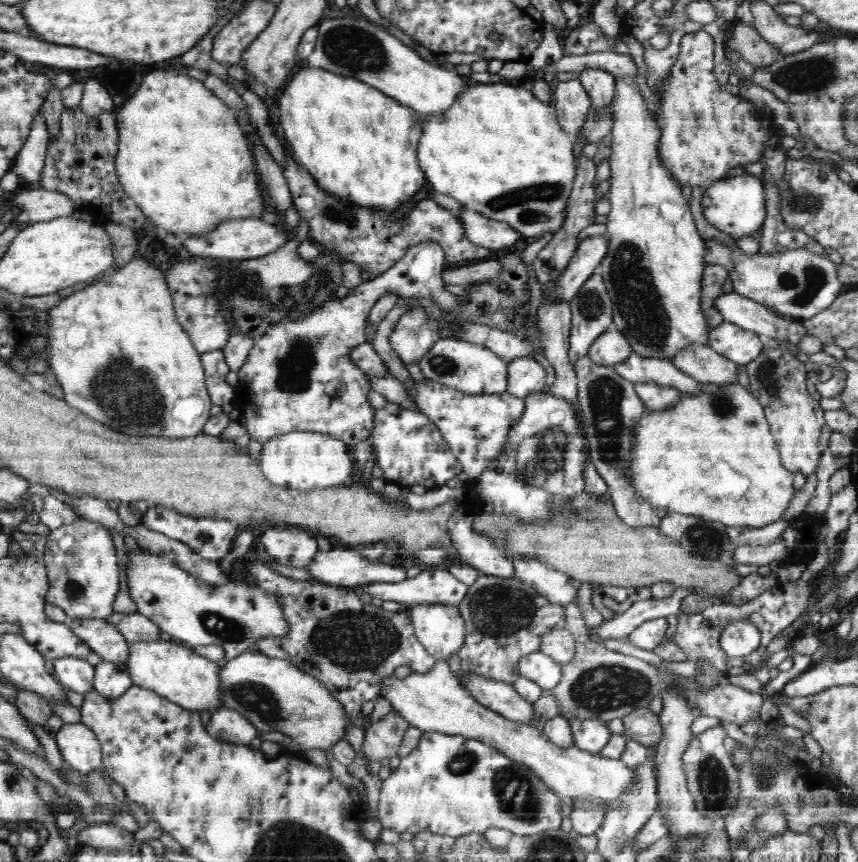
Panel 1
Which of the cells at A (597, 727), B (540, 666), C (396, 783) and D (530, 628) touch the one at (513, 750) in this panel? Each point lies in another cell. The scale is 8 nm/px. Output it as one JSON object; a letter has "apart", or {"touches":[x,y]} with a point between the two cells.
{"A":{"touches":[585,750]},"B":"apart","C":{"touches":[501,752]},"D":{"touches":[451,670]}}

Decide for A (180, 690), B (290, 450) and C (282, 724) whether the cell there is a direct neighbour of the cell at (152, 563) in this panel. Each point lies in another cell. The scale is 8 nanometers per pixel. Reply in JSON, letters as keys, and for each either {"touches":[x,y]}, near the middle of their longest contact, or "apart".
{"A":{"touches":[182,643]},"B":"apart","C":{"touches":[235,656]}}

